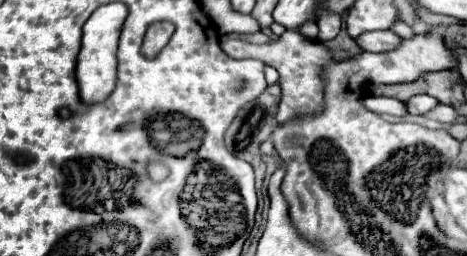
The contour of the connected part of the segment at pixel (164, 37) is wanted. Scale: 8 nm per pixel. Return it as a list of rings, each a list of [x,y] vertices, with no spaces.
[[[154,23],[148,27],[142,43],[142,53],[146,57],[156,57],[158,51],[170,41],[174,27],[170,23]]]

